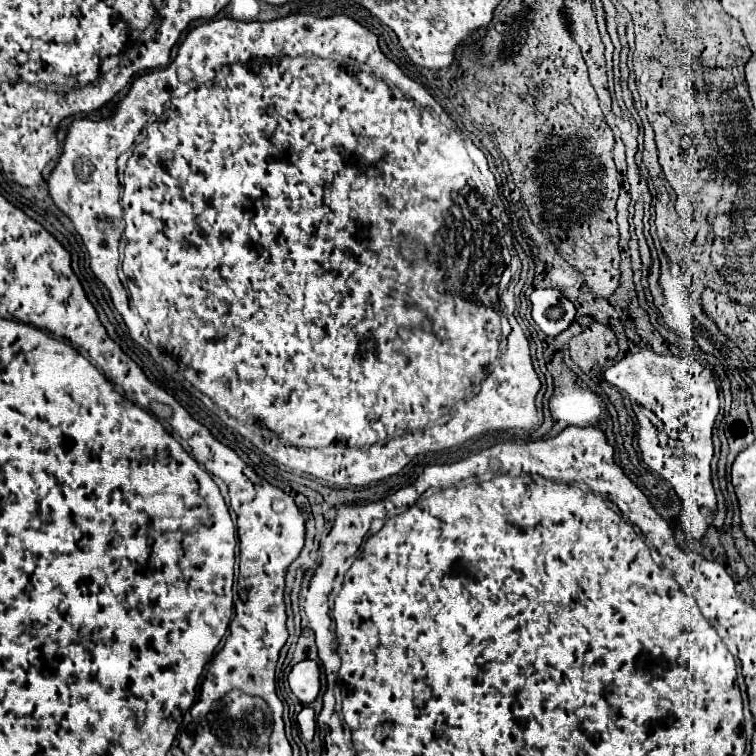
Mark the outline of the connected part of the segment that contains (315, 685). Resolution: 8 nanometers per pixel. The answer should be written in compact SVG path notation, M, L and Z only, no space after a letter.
M305 659L293 665L289 673L289 687L303 705L311 705L317 699L319 689L321 689L317 663L311 659Z

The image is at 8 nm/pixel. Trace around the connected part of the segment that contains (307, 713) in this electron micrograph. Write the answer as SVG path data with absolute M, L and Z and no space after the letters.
M303 707L303 711L299 713L299 731L301 731L301 737L311 741L313 739L313 733L315 733L315 711L311 707Z

